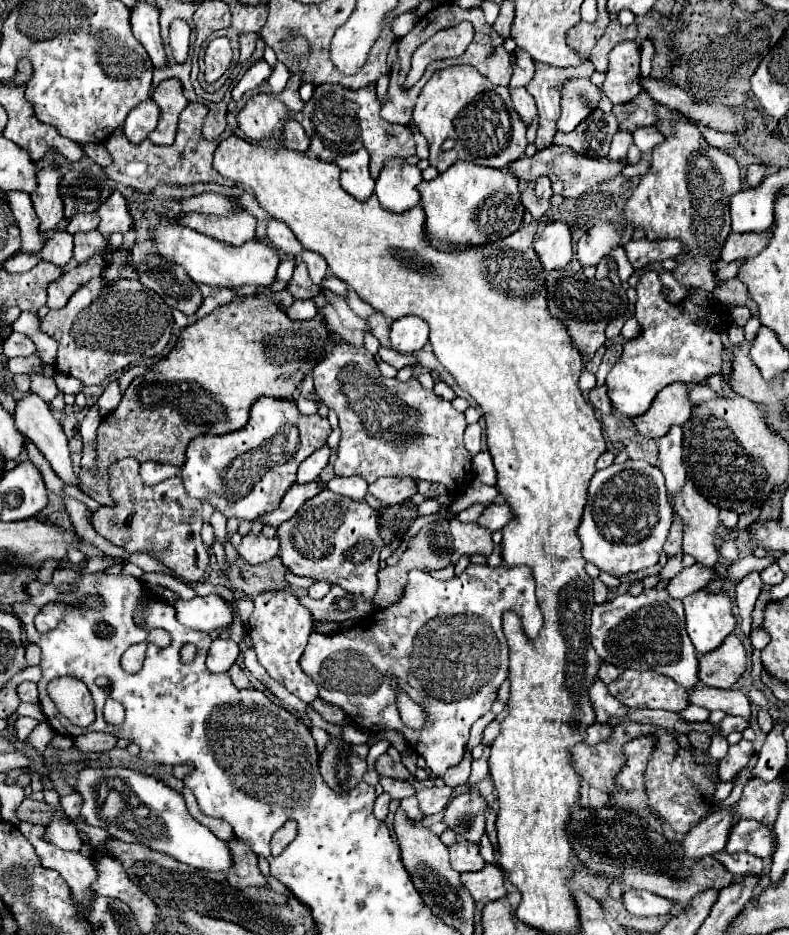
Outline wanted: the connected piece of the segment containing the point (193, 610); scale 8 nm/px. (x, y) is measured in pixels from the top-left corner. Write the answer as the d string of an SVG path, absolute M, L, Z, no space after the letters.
M210 594L204 598L192 598L192 600L180 600L174 604L178 612L178 620L194 630L210 632L220 630L228 624L232 624L232 610L228 602L218 596Z

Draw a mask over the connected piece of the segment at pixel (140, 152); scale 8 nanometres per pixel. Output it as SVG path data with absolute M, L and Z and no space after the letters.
M246 92L244 98L240 102L236 102L236 110L228 114L226 130L214 142L208 142L208 140L202 138L200 130L202 130L204 118L206 118L206 106L200 104L200 102L188 104L186 110L182 110L179 116L176 139L172 146L158 146L158 144L150 142L148 138L144 142L140 142L140 144L132 144L124 136L122 128L118 128L104 142L104 146L106 146L106 150L110 152L110 158L112 158L110 166L104 168L106 176L110 180L122 184L122 186L128 186L128 188L134 188L134 190L146 192L146 194L150 194L158 184L188 186L188 184L196 184L196 182L216 182L216 184L222 184L222 186L236 186L234 182L224 180L224 176L220 176L216 170L212 170L212 154L218 148L220 140L224 140L228 136L240 136L240 138L248 140L244 136L244 132L238 128L238 122L236 122L236 112L246 104L248 96L252 96L252 92Z

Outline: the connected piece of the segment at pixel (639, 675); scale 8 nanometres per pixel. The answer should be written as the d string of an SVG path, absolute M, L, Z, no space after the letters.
M624 670L608 690L618 702L630 708L658 708L668 712L682 712L690 706L688 690L678 686L672 678L656 674L652 670Z

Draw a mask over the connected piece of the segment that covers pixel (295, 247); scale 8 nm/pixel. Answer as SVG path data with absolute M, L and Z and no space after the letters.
M270 220L268 222L266 236L270 238L270 242L278 250L282 250L282 252L286 252L290 256L300 256L302 250L304 250L302 244L296 240L296 236L290 232L290 228L284 222L280 222L280 220Z

